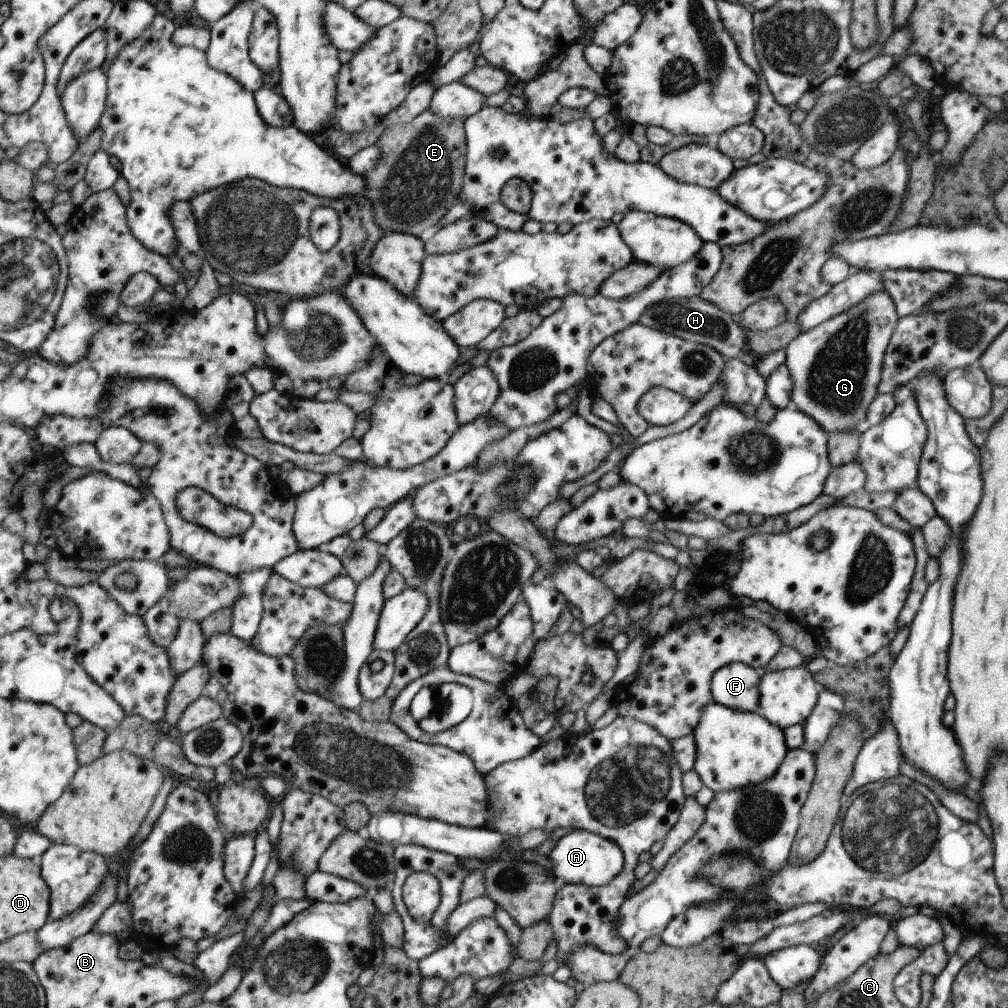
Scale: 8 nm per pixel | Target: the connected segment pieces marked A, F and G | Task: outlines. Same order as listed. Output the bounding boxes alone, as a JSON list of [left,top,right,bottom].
[[546,829,623,886],[709,664,760,713],[784,290,897,434]]

